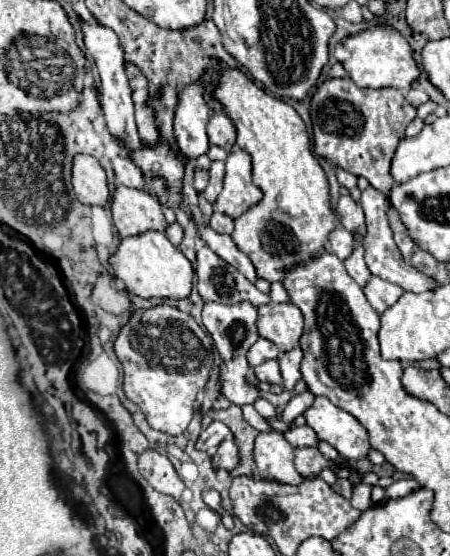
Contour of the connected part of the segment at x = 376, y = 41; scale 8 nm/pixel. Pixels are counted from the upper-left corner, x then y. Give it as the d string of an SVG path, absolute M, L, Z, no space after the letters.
M379 22L367 30L345 36L341 44L351 52L351 58L343 62L343 68L359 88L405 88L417 82L419 70L411 58L409 42L389 22Z

